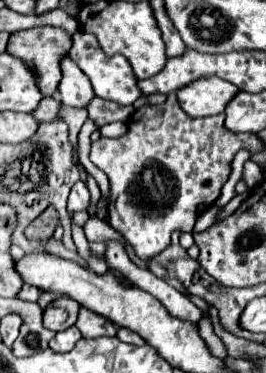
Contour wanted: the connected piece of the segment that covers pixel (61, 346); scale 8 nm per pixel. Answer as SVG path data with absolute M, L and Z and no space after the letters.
M71 327L67 331L59 331L51 341L49 341L49 347L55 351L55 353L67 353L75 347L75 343L81 339L81 333L77 327Z

